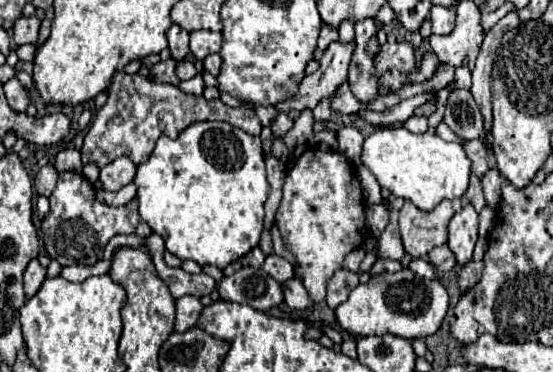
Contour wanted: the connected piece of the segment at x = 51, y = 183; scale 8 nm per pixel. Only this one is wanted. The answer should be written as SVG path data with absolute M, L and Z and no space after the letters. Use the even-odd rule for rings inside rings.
M51 164L43 166L41 170L35 176L35 188L43 196L51 196L51 190L55 188L55 182L57 182L57 172L55 172L55 168ZM41 170L45 170L45 172L41 172Z

